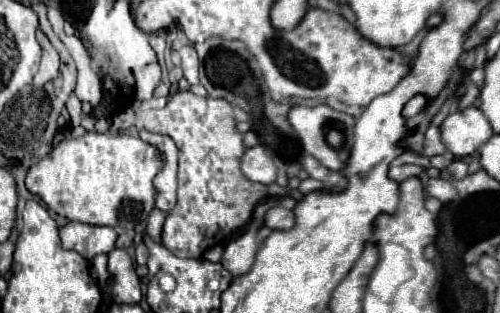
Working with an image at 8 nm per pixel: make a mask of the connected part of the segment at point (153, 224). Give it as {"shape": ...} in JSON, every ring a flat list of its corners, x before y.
{"shape":[[154,208,154,210,150,212,150,216,148,216,148,228,146,228,146,232,148,232,156,242,158,242,158,236,160,236,160,232,162,232,164,218,166,218,166,214,164,214,162,210,158,210,158,208]]}

